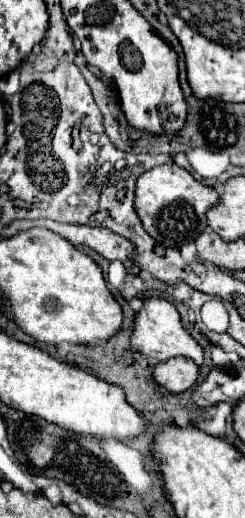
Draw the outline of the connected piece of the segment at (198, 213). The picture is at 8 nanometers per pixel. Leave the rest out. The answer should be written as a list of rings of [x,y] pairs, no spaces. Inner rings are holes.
[[[175,163],[155,167],[137,179],[137,215],[145,231],[169,249],[179,249],[181,245],[195,241],[207,229],[207,211],[215,205],[219,205],[219,193],[213,187],[199,183],[189,171],[177,167]]]

